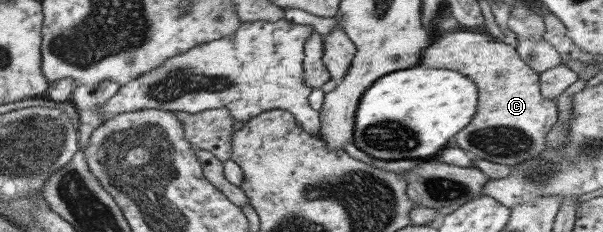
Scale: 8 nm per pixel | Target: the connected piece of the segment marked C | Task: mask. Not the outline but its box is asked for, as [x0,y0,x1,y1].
[419,31,557,166]

